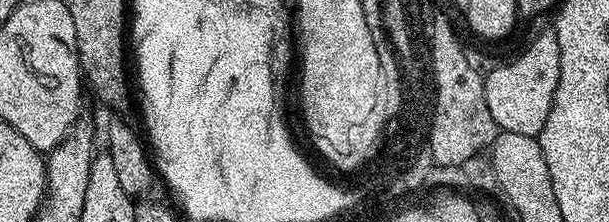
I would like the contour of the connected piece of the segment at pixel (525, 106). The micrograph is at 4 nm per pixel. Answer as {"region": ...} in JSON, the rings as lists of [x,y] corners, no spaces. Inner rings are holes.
{"region":[[[552,30],[542,32],[515,60],[485,73],[486,97],[492,118],[499,129],[512,134],[528,134],[538,137],[548,122],[548,110],[552,110],[552,98],[556,94],[556,82],[560,82],[560,46]]]}

